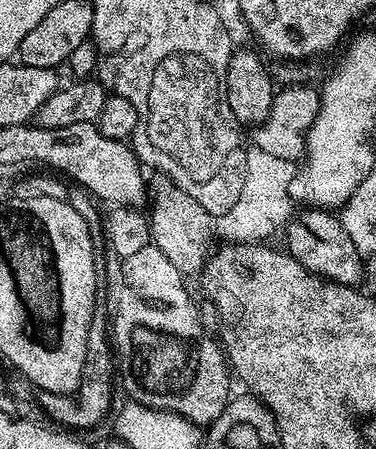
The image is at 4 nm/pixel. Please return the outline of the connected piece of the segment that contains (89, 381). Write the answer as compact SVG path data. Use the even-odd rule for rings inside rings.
M103 281L95 285L95 308L89 325L89 337L87 338L87 356L81 373L78 391L73 397L47 397L43 407L56 419L54 422L63 429L75 429L71 427L95 427L107 415L111 407L111 382L116 382L117 371L113 366L113 347L109 342L109 307L107 311L107 287Z

